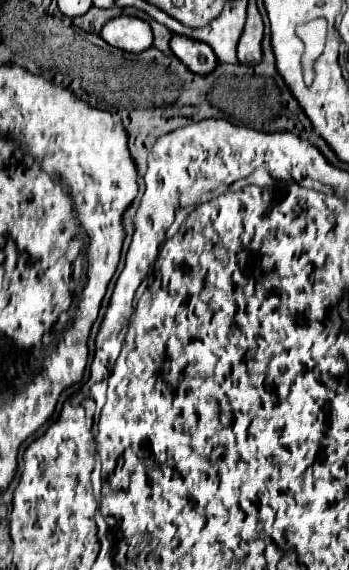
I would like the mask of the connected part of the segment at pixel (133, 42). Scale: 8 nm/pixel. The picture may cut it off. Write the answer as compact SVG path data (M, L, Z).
M119 16L109 20L99 36L109 44L125 52L143 52L153 46L153 32L147 22L133 16Z

